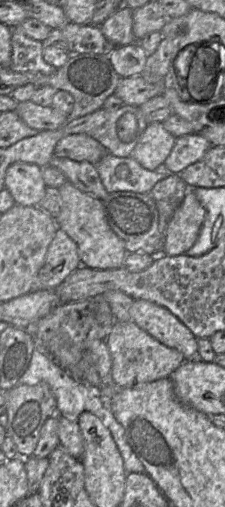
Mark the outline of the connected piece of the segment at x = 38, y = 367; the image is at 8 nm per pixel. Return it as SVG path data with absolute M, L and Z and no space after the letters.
M35 349L33 351L29 366L23 376L20 378L18 384L36 385L40 382L45 382L50 387L56 398L58 414L61 417L68 420L78 421L78 417L81 413L90 412L101 420L103 425L110 431L113 440L123 458L126 476L128 473L147 474L143 464L128 444L124 428L115 419L114 414L108 408L107 403L98 397L99 389L88 388L83 384L76 382L53 360L49 354L43 354Z

